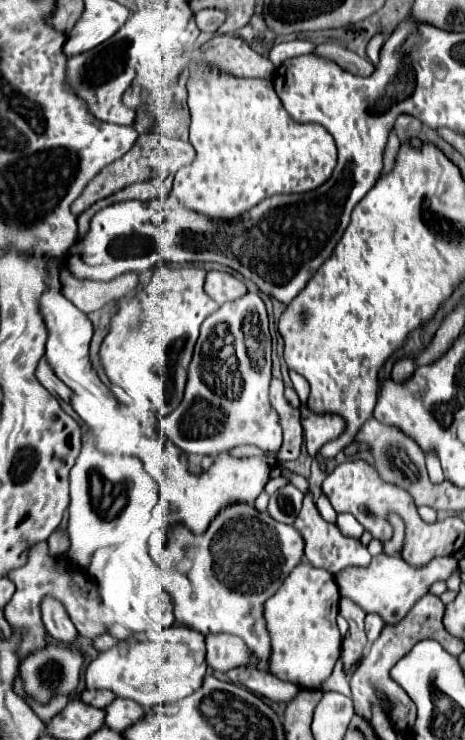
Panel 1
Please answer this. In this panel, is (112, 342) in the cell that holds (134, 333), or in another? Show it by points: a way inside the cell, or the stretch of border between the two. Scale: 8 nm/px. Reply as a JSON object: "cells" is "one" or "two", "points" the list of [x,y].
{"cells":"one","points":[[123,336]]}

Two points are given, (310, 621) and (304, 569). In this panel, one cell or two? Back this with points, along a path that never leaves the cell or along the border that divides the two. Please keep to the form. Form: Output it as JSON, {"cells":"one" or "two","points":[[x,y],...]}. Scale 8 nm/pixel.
{"cells":"one","points":[[297,594]]}

